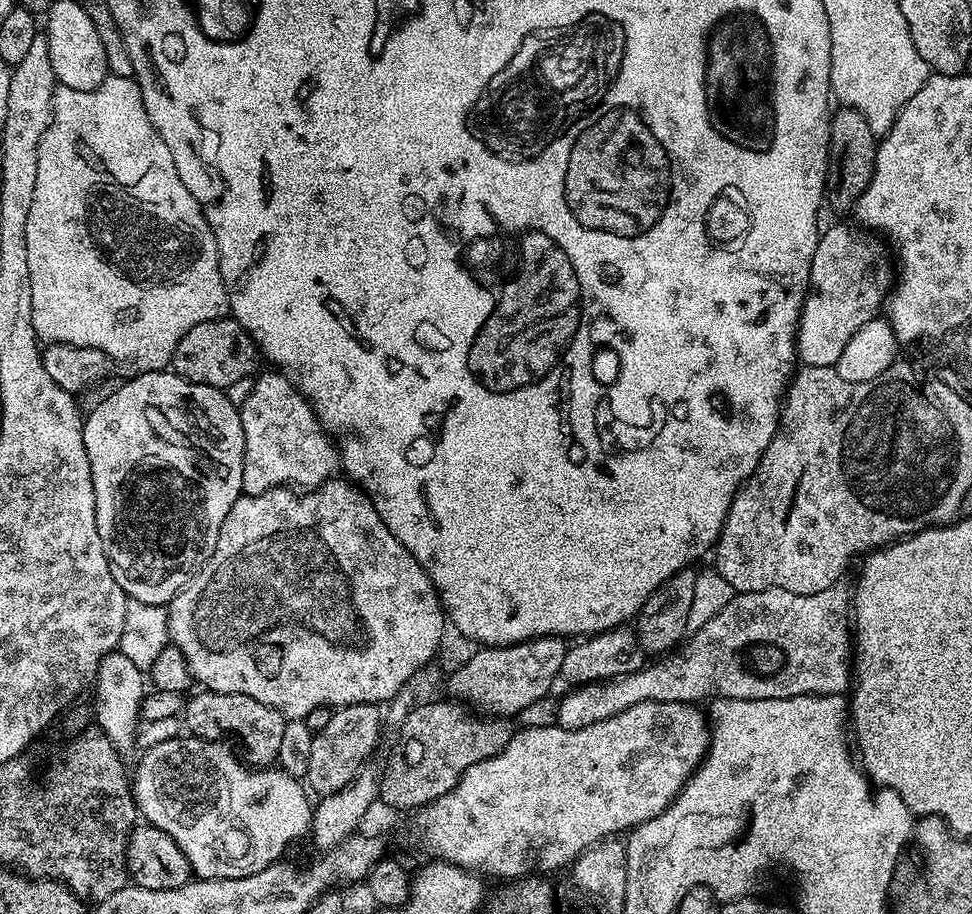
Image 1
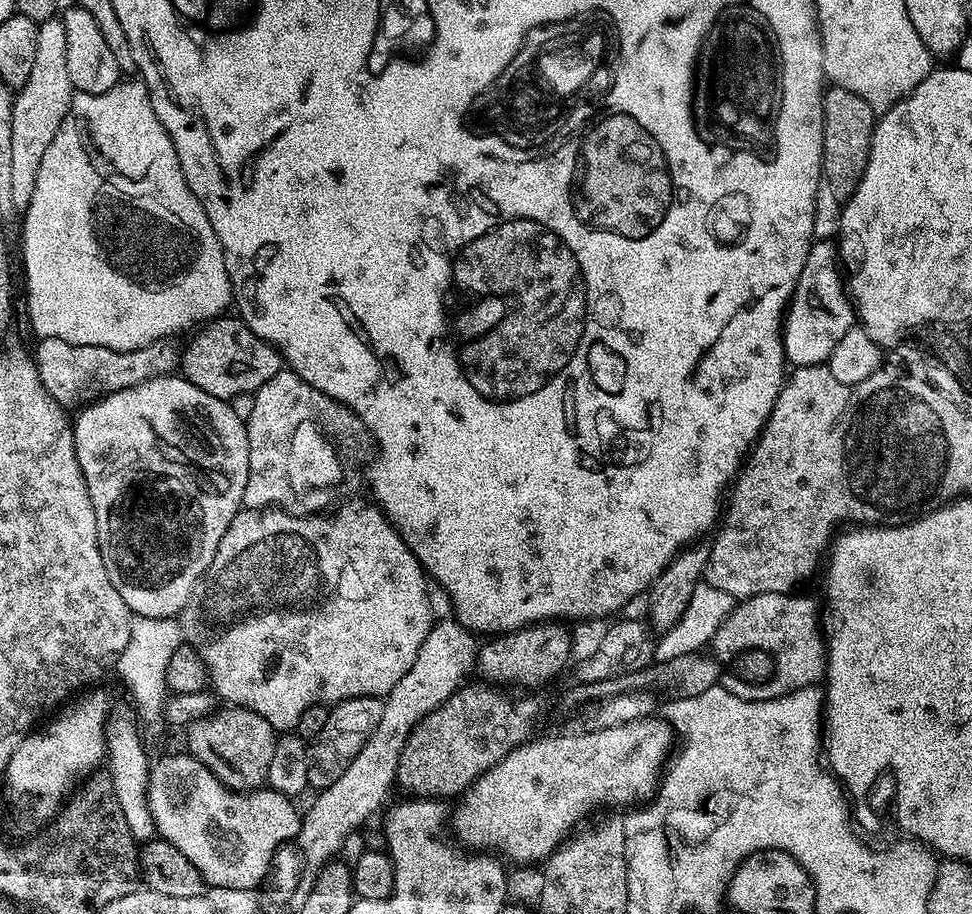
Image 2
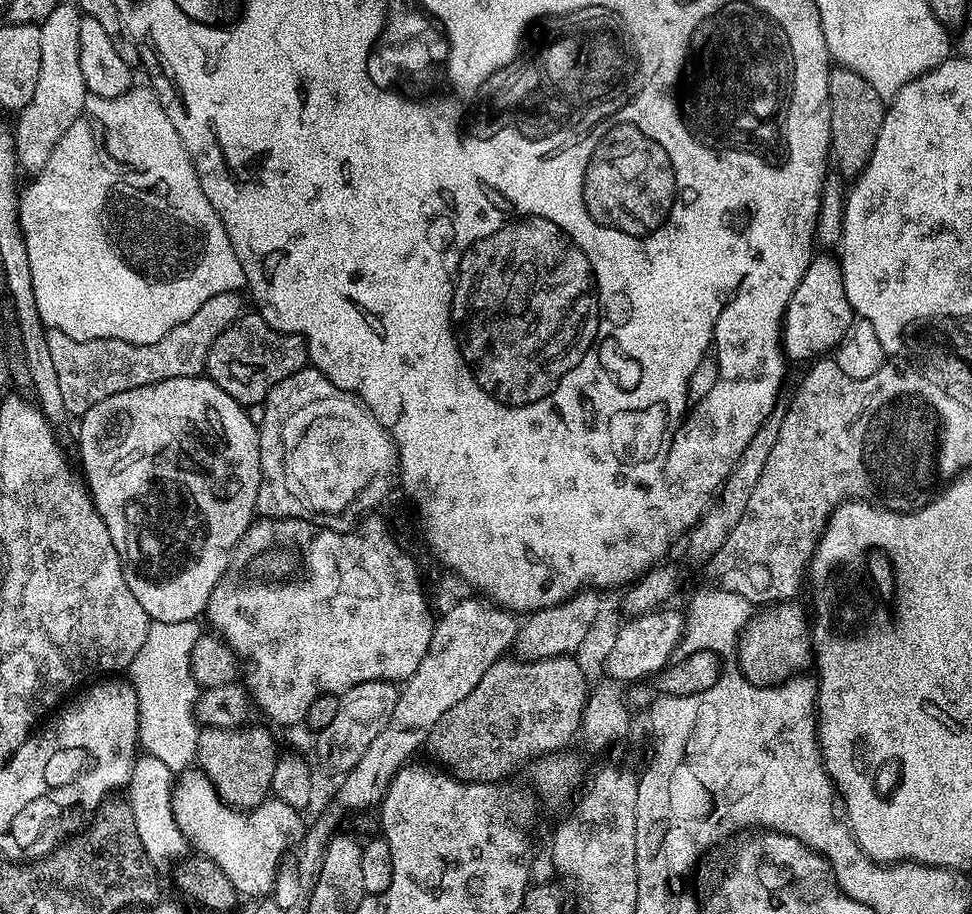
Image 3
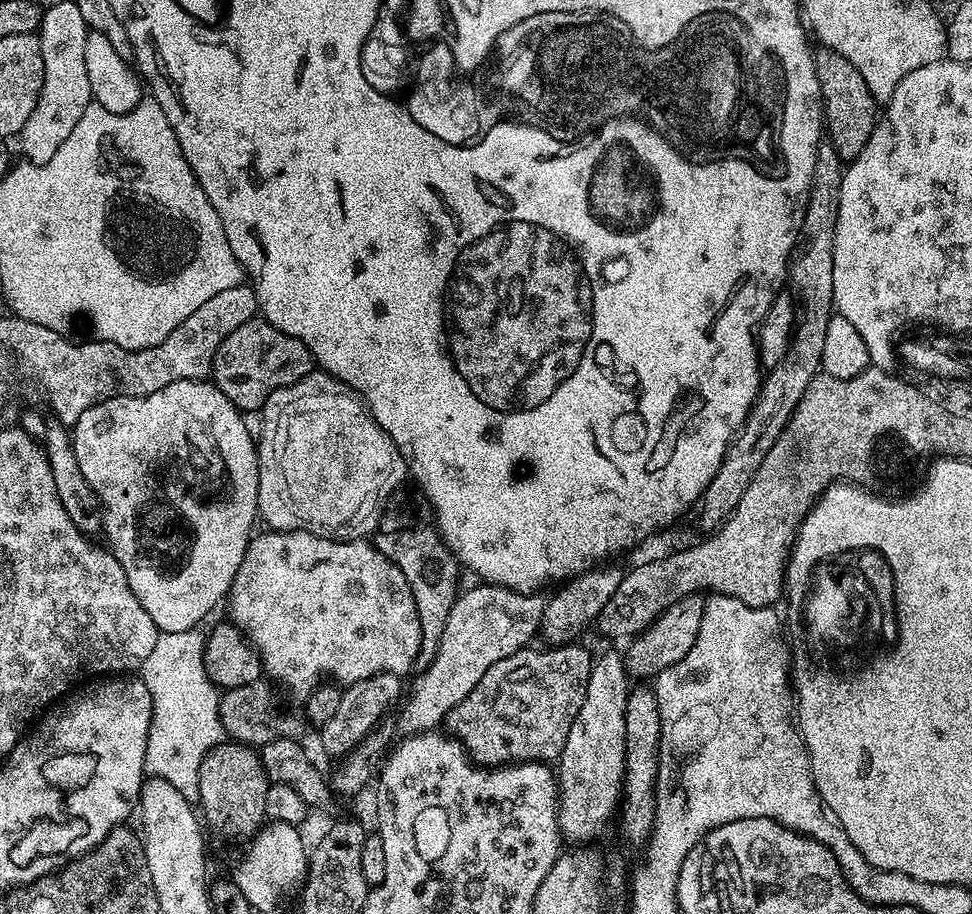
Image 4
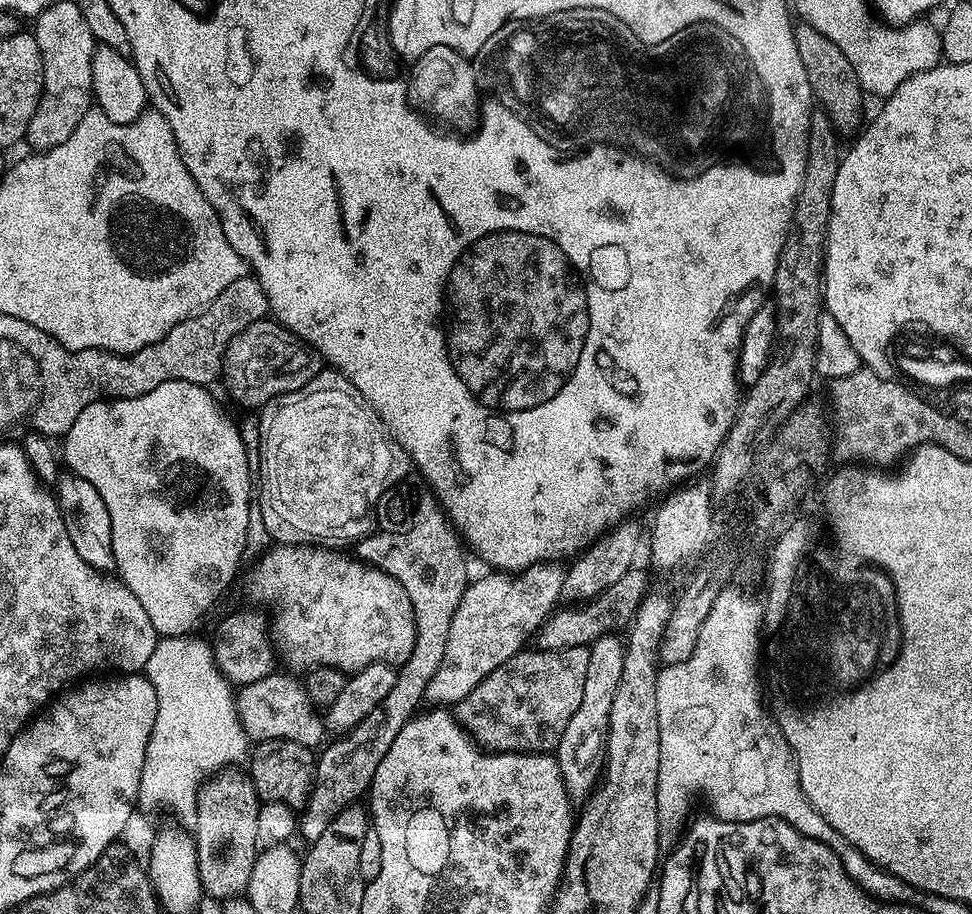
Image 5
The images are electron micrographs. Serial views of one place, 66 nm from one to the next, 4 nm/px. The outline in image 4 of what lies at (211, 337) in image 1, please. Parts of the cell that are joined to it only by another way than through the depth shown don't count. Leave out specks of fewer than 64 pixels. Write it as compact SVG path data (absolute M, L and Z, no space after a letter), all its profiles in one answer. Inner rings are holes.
M253 318L238 326L238 330L234 330L224 339L222 346L218 346L216 357L212 359L210 376L234 407L239 408L241 413L249 414L255 408L263 409L264 399L275 388L298 383L311 368L314 368L314 361L307 344L279 332L263 318Z

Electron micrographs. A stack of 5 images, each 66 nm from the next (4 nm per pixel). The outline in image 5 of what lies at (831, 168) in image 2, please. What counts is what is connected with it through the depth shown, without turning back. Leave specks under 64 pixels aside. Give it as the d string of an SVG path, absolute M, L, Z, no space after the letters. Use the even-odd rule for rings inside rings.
M806 22L795 25L794 42L798 46L798 58L802 58L802 66L806 66L808 71L813 97L818 101L819 107L820 104L824 107L821 108L823 115L828 117L828 121L841 137L855 137L862 128L860 119L864 116L866 96L847 54L834 42L830 42L830 38L826 38Z

